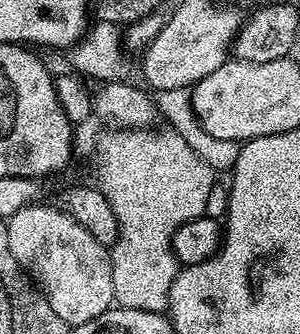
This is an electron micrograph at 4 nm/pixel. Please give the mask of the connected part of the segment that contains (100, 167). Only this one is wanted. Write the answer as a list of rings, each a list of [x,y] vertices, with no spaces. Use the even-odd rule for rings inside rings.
[[[120,128],[111,129],[111,132],[100,137],[95,143],[95,175],[99,191],[105,197],[105,201],[109,201],[109,205],[113,207],[113,217],[117,217],[117,225],[119,226],[119,236],[117,241],[112,243],[110,250],[110,259],[112,263],[112,297],[118,306],[125,309],[145,309],[146,311],[157,311],[160,313],[167,311],[167,302],[169,301],[169,289],[173,285],[173,281],[177,277],[177,273],[181,270],[181,265],[177,261],[177,257],[171,248],[173,241],[173,233],[177,233],[177,229],[181,229],[181,225],[185,225],[185,221],[193,221],[200,219],[206,209],[209,192],[215,186],[217,177],[211,167],[205,165],[205,161],[201,161],[201,157],[193,152],[193,149],[186,144],[185,139],[170,129],[164,131],[151,131],[150,128]]]

